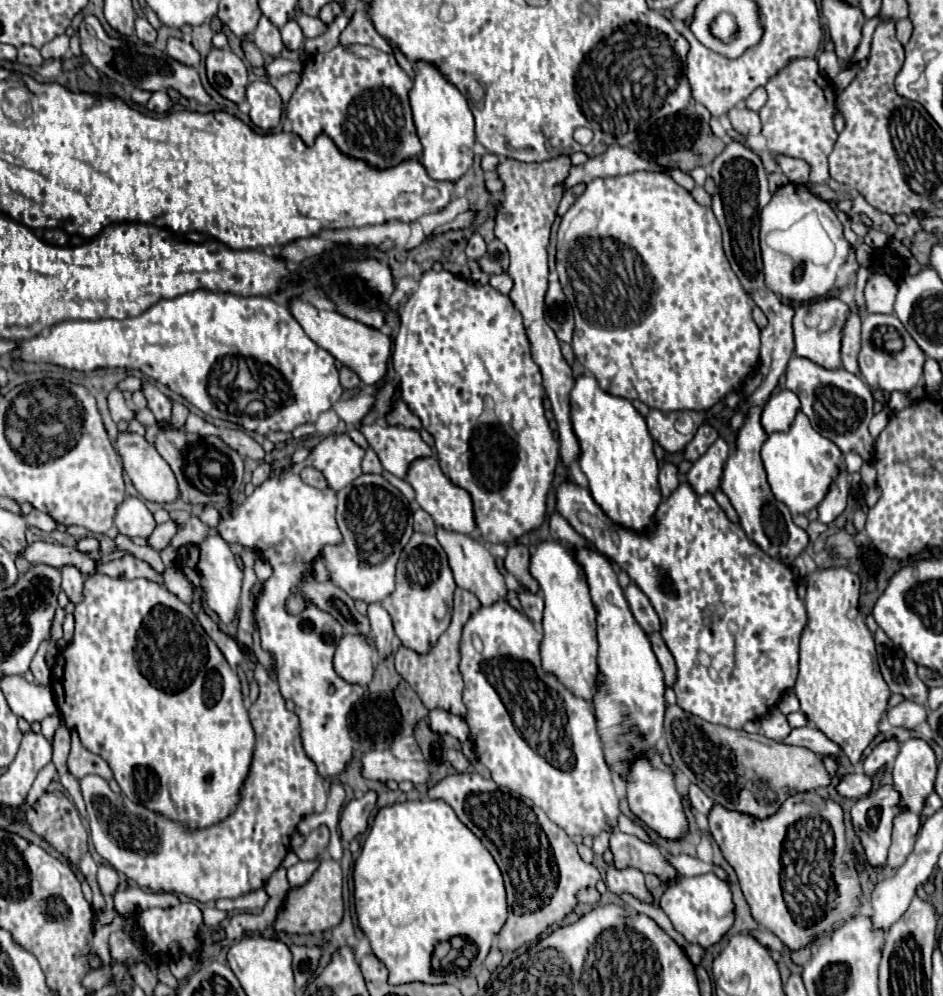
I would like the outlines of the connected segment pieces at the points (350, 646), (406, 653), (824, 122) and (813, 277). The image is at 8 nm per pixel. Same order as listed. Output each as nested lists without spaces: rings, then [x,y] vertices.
[[[344,635],[334,653],[334,669],[338,677],[352,685],[368,685],[374,673],[374,649],[362,635]]]
[[[456,589],[454,593],[454,613],[452,613],[452,623],[450,627],[440,635],[438,643],[432,647],[430,653],[420,655],[416,651],[410,651],[406,647],[400,647],[394,653],[394,661],[396,661],[396,671],[398,675],[416,691],[416,695],[422,699],[422,703],[428,709],[446,709],[454,715],[464,715],[466,713],[466,705],[462,703],[462,677],[458,673],[458,661],[460,661],[460,651],[458,651],[458,641],[460,641],[460,633],[464,623],[468,621],[468,617],[480,607],[480,601],[476,599],[474,593],[466,591],[466,589]]]
[[[794,59],[784,71],[780,71],[766,85],[768,101],[760,109],[762,135],[768,141],[772,155],[784,153],[790,157],[804,159],[810,165],[810,181],[824,183],[828,175],[828,155],[836,143],[834,113],[836,95],[834,87],[826,77],[820,75],[816,59]]]
[[[788,183],[780,187],[772,201],[762,209],[762,221],[760,221],[760,249],[762,249],[762,261],[764,261],[764,277],[766,285],[782,299],[806,303],[818,297],[824,297],[836,283],[836,273],[844,265],[850,243],[842,235],[842,223],[838,221],[836,213],[830,209],[826,201],[812,195],[810,189],[806,191],[806,185]]]

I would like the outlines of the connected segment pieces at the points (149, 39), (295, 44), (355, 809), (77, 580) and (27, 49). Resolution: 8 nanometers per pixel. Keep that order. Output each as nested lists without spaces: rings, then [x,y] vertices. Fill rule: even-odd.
[[[136,19],[136,35],[140,41],[152,45],[156,41],[156,29],[146,21],[146,19]]]
[[[296,19],[288,21],[288,23],[280,29],[280,33],[282,33],[282,41],[284,41],[286,49],[290,49],[290,51],[300,51],[300,49],[302,49],[302,45],[304,45],[304,35],[302,35],[302,29],[300,29],[300,25],[298,25]]]
[[[368,791],[358,799],[352,799],[340,817],[340,835],[342,841],[350,843],[356,835],[364,833],[368,829],[368,819],[372,809],[376,807],[376,793]]]
[[[64,567],[62,571],[62,589],[68,599],[78,605],[84,599],[84,575],[74,567]]]
[[[22,45],[18,49],[18,61],[28,65],[28,67],[40,67],[44,63],[40,51],[36,47],[32,47],[32,45]]]

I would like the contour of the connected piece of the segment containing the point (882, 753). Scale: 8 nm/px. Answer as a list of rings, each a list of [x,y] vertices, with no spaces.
[[[892,739],[892,741],[886,741],[886,743],[880,743],[878,747],[874,747],[874,751],[864,759],[864,773],[866,775],[876,775],[888,761],[892,761],[898,753],[898,741]]]

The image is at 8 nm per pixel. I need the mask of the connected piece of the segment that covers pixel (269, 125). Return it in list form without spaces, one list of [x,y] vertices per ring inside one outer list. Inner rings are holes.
[[[254,81],[246,89],[250,119],[262,131],[272,131],[282,117],[282,99],[268,81]]]

